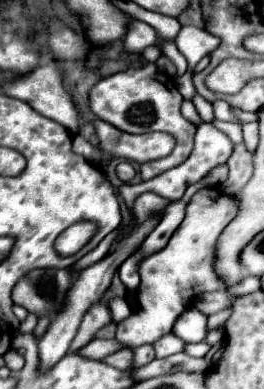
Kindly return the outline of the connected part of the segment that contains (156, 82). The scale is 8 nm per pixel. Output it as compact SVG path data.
M145 64L135 70L111 74L107 78L99 80L89 92L89 106L99 120L109 122L115 128L131 132L131 134L161 130L161 132L169 132L175 136L177 148L167 158L147 162L141 166L143 180L151 180L151 178L159 176L161 172L181 164L191 154L193 134L197 128L181 116L181 102L183 102L183 96L177 92L175 80L169 80L167 74L161 74L155 64Z

